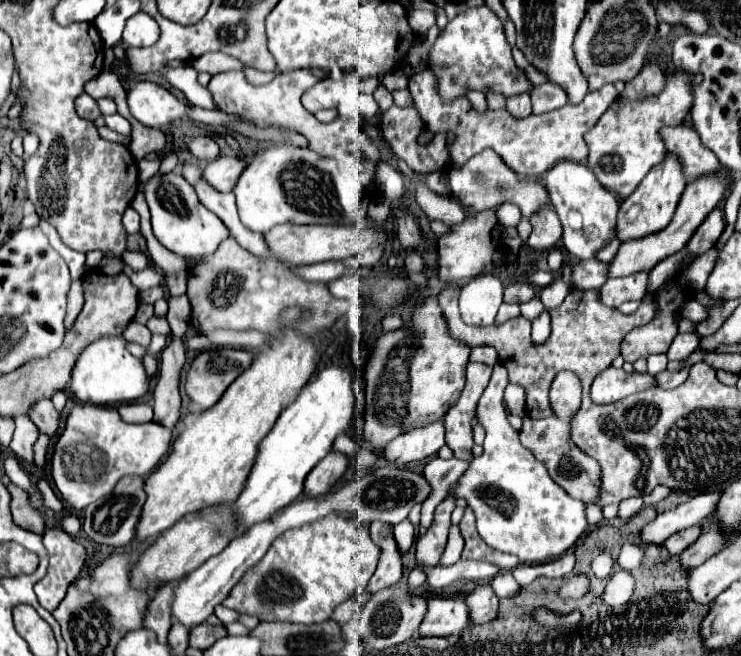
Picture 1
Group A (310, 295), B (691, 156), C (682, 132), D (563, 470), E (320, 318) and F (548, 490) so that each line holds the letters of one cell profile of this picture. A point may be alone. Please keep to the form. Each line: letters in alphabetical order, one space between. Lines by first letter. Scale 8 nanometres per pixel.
A E
B C
D
F

